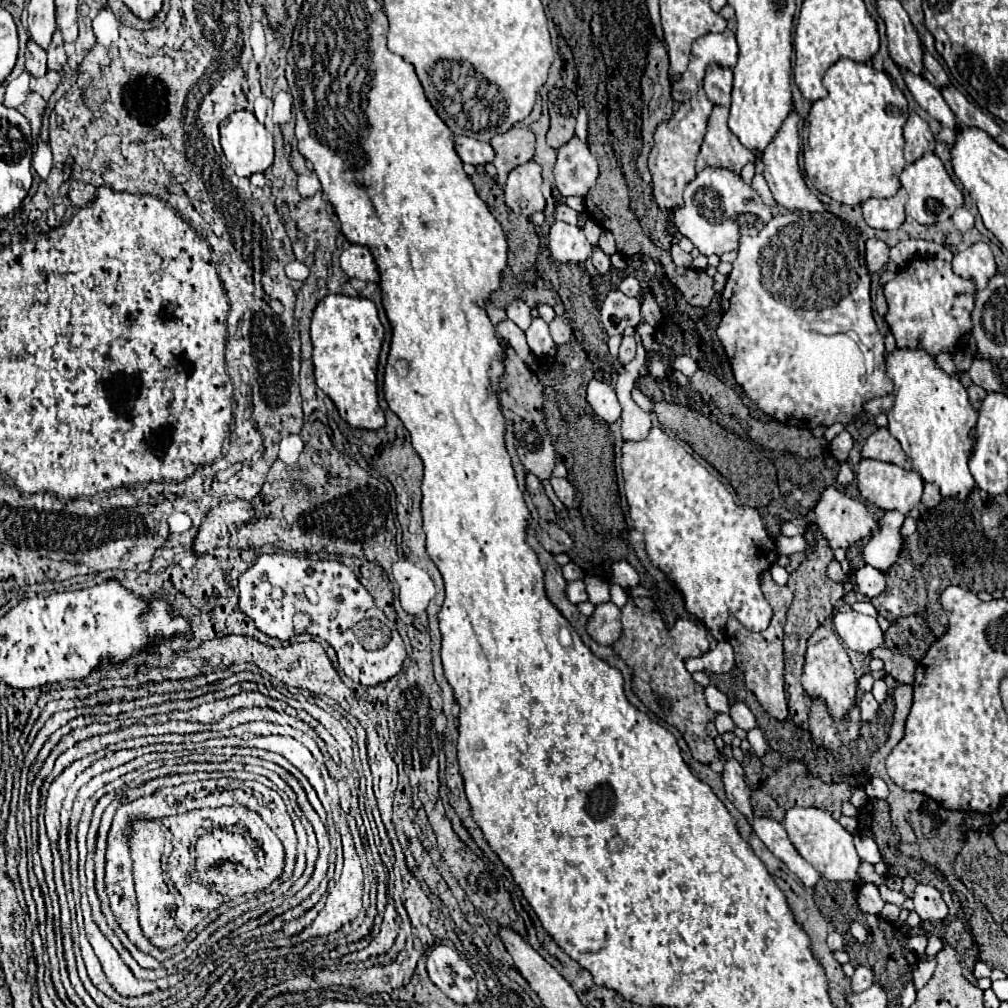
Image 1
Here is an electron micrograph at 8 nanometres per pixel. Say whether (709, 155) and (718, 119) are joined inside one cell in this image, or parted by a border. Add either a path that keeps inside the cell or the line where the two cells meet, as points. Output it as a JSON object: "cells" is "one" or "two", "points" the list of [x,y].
{"cells":"one","points":[[723,138]]}

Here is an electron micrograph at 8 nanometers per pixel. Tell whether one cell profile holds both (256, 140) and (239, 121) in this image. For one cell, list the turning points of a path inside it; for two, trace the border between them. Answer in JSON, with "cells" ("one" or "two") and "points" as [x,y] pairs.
{"cells":"one","points":[[246,132]]}

